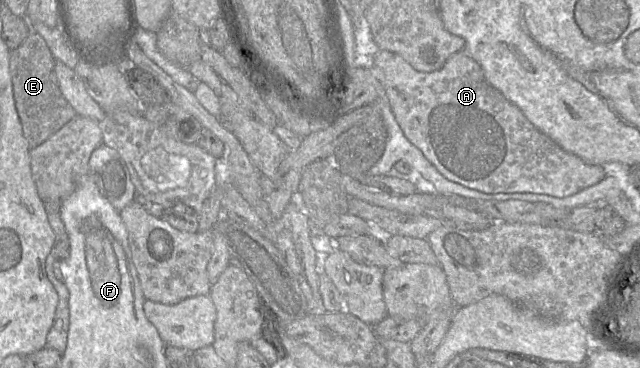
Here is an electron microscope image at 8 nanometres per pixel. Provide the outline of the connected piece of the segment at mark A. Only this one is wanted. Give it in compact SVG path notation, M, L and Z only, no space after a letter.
M380 49L375 55L374 66L379 67L384 73L385 94L390 102L393 114L406 138L424 154L445 178L450 181L484 193L536 193L563 198L576 194L606 178L603 166L589 164L578 156L566 152L549 137L537 130L516 105L508 101L502 93L487 82L480 65L463 51L451 55L444 66L437 71L420 72L415 70L401 56Z

